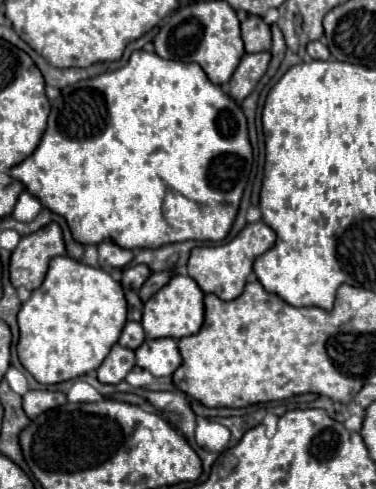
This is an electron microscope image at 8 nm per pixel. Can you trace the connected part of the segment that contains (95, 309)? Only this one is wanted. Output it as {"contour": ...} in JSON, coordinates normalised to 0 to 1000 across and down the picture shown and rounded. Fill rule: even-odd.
{"contour":[[[146,524],[130,536],[114,581],[61,618],[51,658],[45,728],[104,785],[157,785],[253,757],[338,654],[327,589],[274,548],[231,544],[184,524]]]}

